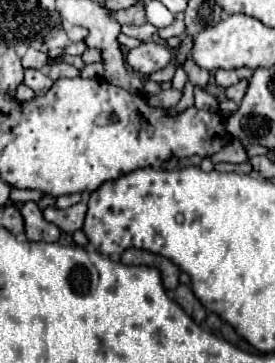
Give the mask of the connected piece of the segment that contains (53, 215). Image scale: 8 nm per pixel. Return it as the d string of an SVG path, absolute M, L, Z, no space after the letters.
M79 201L67 209L57 209L57 207L47 207L43 211L45 219L55 223L59 229L63 229L65 233L73 233L77 229L83 227L83 219L85 219L85 213L87 213L87 203L85 201Z

